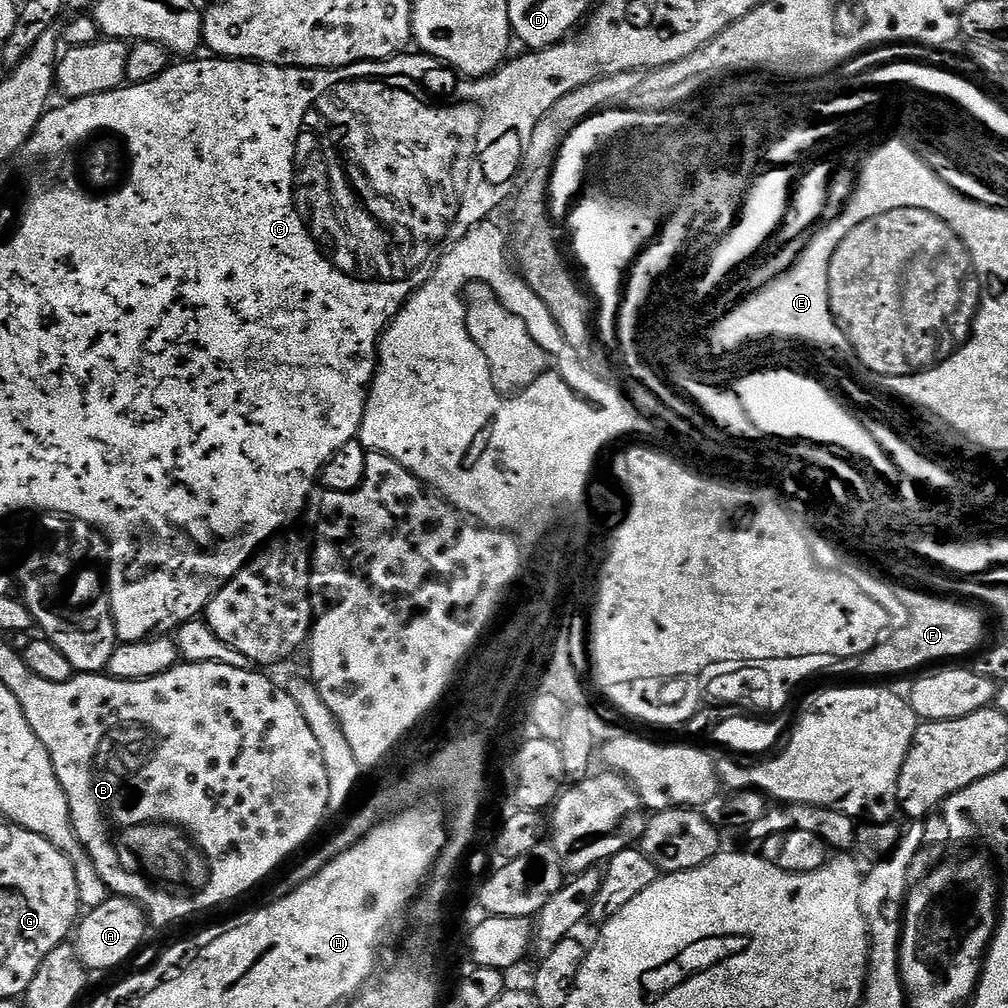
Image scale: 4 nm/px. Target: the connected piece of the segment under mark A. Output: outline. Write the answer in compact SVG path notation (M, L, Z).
M109 895L102 906L87 909L77 923L74 929L76 956L93 973L116 968L139 950L140 943L144 940L144 924L146 925L146 913L139 904L124 896Z

